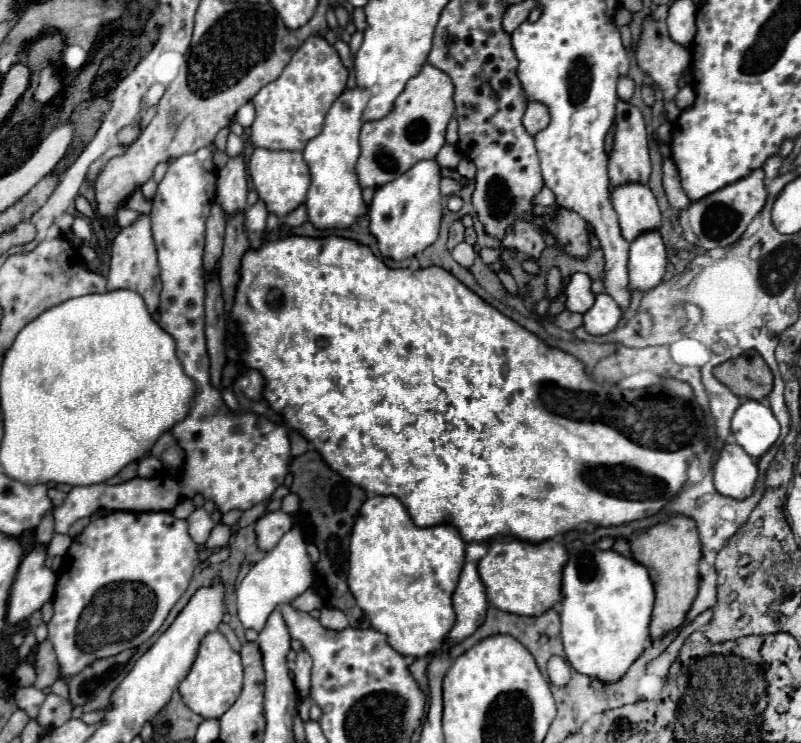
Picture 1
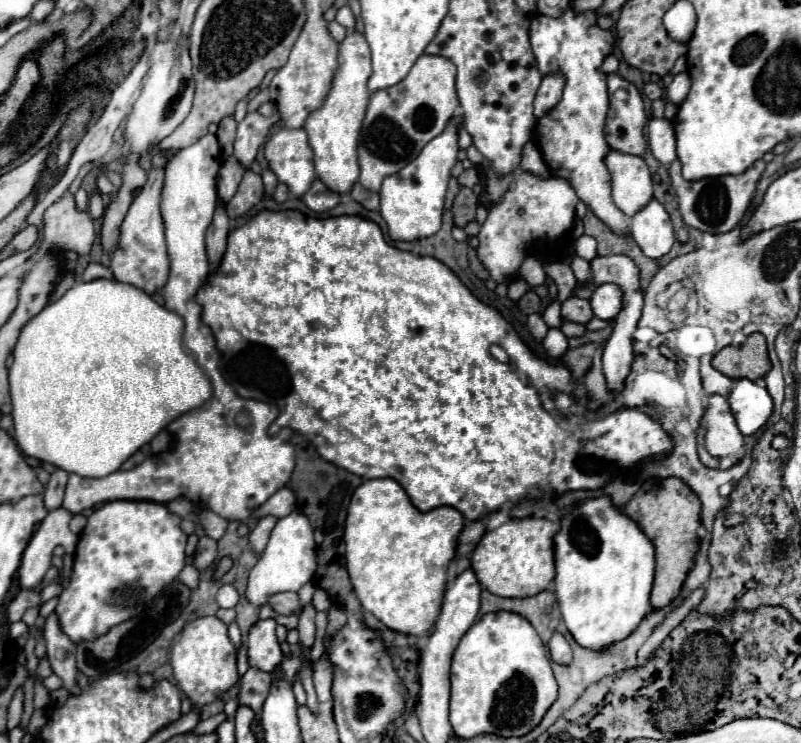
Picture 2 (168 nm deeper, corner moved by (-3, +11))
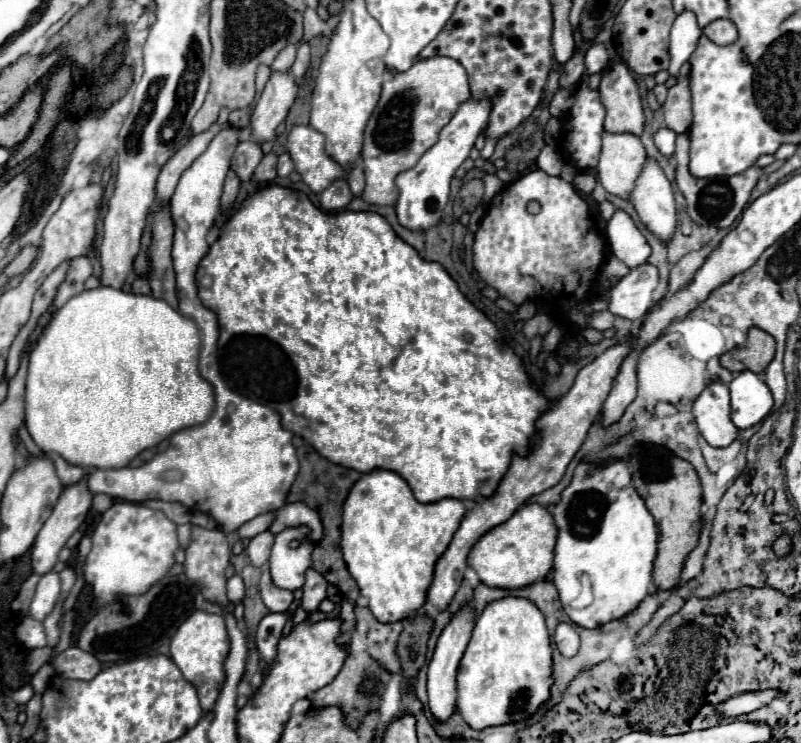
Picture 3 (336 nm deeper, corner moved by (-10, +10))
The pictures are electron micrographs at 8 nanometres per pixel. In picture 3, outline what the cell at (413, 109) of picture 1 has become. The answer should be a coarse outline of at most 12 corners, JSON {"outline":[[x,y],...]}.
{"outline":[[446,56],[386,78],[364,130],[362,200],[396,204],[396,176],[470,96]]}

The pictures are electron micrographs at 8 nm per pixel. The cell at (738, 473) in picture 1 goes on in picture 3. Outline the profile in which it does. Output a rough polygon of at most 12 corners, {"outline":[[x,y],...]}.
{"outline":[[720,378],[696,396],[692,414],[710,446],[736,440],[730,392]]}

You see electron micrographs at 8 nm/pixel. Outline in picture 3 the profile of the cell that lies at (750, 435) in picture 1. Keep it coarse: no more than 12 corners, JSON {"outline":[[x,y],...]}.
{"outline":[[750,370],[730,382],[730,418],[736,428],[764,420],[770,388]]}

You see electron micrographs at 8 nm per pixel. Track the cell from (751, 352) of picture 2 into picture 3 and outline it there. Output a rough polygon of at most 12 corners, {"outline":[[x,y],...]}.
{"outline":[[750,328],[744,346],[722,354],[730,372],[760,374],[772,362],[776,340]]}

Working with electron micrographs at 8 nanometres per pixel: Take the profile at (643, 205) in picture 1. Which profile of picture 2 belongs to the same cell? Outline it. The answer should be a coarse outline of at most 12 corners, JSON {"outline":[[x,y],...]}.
{"outline":[[611,151],[611,197],[627,217],[653,199],[643,157]]}

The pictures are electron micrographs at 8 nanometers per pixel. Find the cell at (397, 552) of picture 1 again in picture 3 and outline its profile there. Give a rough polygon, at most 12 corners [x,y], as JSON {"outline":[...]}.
{"outline":[[376,468],[342,504],[342,554],[376,620],[426,602],[464,502]]}

